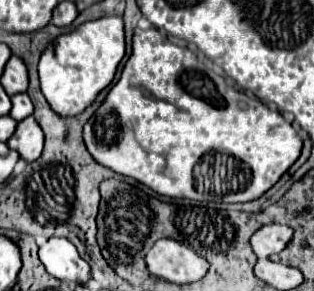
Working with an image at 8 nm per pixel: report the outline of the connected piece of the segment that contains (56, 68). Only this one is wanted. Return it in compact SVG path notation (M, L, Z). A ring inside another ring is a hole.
M120 16L86 22L76 32L60 36L54 42L54 52L44 52L38 64L40 88L50 108L62 118L82 114L114 80L124 48L124 20Z

